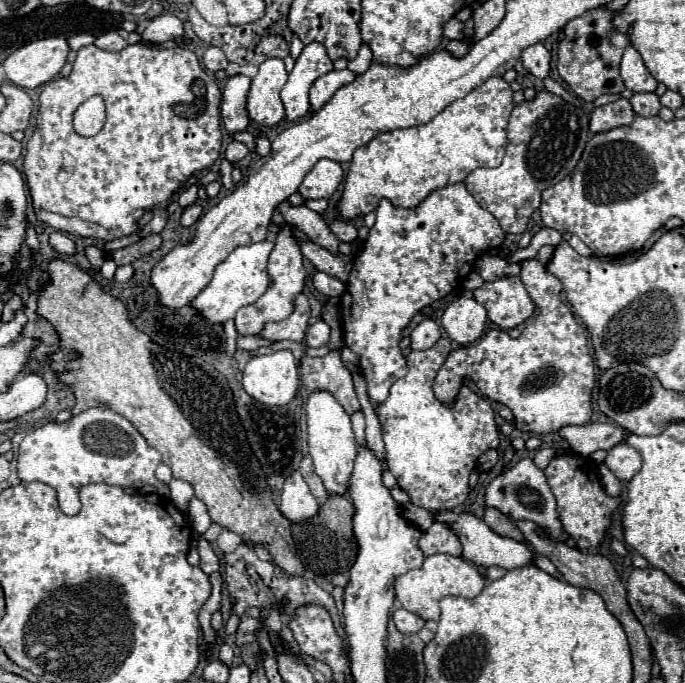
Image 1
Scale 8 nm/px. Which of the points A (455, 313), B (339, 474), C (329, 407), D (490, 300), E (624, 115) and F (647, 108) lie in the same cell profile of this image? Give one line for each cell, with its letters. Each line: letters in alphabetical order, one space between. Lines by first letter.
A
B C
D
E
F

